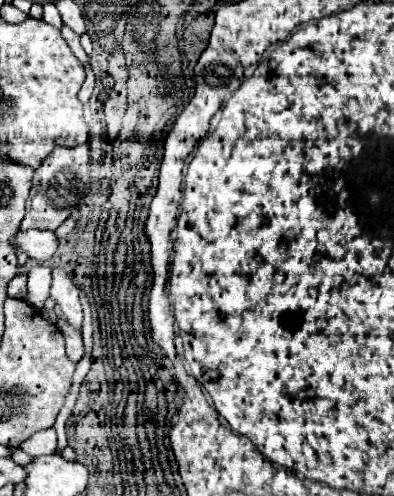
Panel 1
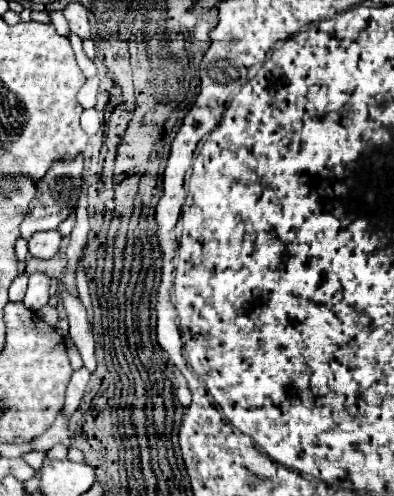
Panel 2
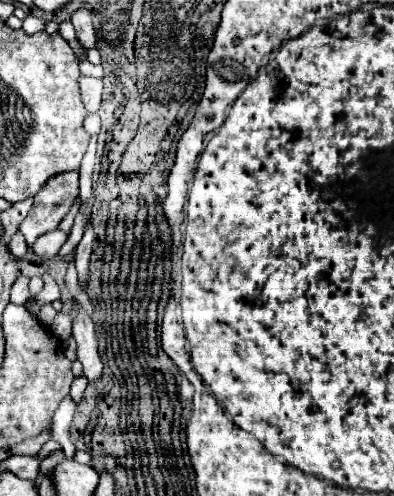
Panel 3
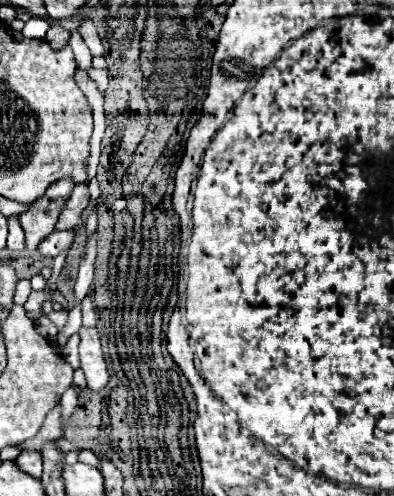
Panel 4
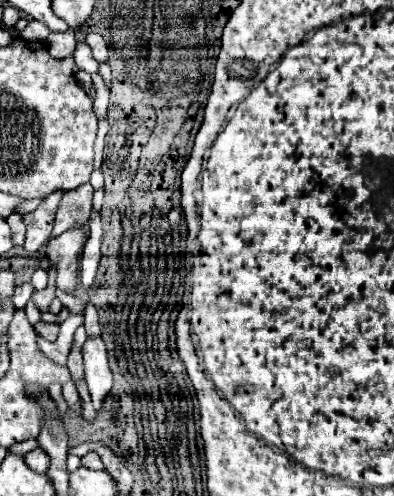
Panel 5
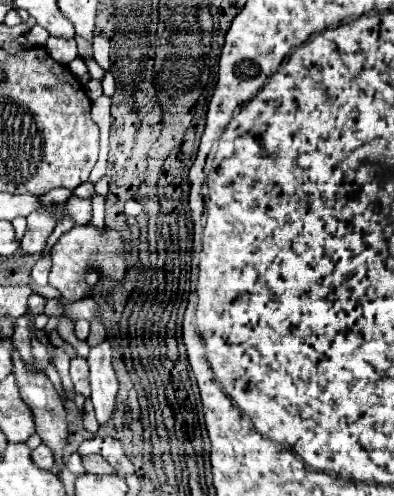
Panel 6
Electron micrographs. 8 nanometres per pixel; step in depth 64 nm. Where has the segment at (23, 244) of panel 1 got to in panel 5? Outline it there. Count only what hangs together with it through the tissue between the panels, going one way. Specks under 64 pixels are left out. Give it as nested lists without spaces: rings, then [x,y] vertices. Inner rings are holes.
[[[72,228],[50,240],[46,246],[46,254],[52,260],[52,266],[56,266],[56,288],[64,290],[66,294],[74,294],[76,290],[78,260],[88,238],[90,232],[84,228]]]

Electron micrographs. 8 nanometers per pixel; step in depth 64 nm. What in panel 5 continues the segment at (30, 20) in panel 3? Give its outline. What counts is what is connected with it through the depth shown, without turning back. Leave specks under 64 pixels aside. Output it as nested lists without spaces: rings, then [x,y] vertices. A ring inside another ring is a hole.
[[[32,20],[21,32],[21,38],[26,40],[26,42],[44,42],[49,33],[50,30],[45,24],[42,24],[42,22],[38,22],[37,20]]]

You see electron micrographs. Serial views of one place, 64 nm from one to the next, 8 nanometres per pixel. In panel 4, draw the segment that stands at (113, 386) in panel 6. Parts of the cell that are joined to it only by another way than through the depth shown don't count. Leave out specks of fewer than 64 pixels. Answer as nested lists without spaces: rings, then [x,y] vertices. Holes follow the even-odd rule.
[[[80,328],[80,336],[82,336],[82,342],[80,342],[82,370],[86,374],[88,388],[98,392],[110,380],[106,360],[102,354],[102,346],[100,346],[100,338],[98,338],[98,332],[94,328]]]

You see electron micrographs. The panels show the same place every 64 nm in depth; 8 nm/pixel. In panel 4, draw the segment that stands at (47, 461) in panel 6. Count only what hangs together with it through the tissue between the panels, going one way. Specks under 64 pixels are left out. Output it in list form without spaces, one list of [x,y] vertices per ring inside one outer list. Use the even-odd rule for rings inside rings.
[[[24,450],[18,458],[16,458],[16,464],[28,472],[30,476],[34,478],[40,478],[42,476],[42,454],[36,452],[36,450]]]

